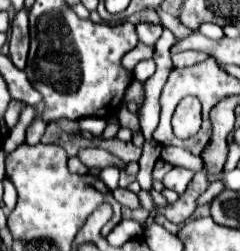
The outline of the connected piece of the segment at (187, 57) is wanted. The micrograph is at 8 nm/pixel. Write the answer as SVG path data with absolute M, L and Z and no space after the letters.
M182 51L182 53L176 53L172 55L172 61L174 61L174 67L186 67L186 65L194 65L196 61L204 61L208 59L206 53L202 51Z

